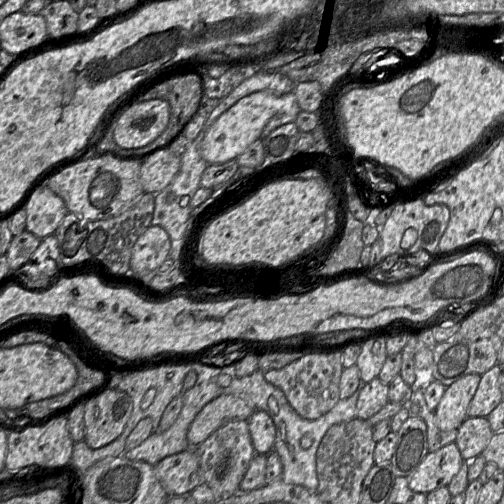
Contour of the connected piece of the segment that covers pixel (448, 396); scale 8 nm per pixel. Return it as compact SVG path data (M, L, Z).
M471 373L446 387L434 411L435 423L440 430L457 430L468 418L467 410L480 380L481 374Z

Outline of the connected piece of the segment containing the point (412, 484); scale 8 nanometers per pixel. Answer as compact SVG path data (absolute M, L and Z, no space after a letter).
M455 442L430 452L409 477L409 487L424 494L447 487L464 462Z

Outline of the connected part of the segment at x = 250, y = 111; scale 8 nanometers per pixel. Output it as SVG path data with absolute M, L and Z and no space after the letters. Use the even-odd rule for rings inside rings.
M258 91L237 101L209 127L202 141L201 156L207 164L226 163L237 158L260 138L267 122L280 107L280 96Z

